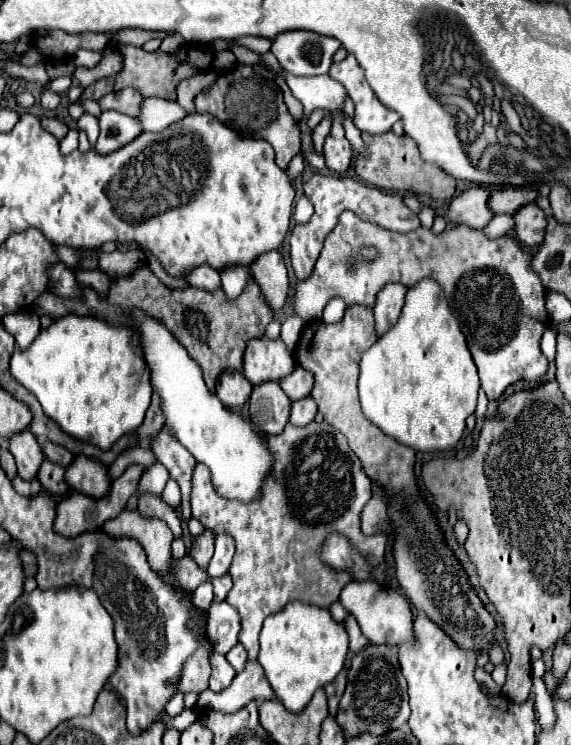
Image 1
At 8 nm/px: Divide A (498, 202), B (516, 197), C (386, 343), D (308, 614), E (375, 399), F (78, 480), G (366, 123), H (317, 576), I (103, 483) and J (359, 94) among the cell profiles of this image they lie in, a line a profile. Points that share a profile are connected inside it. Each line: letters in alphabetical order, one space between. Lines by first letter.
A B
C E
D
F I
G J
H

